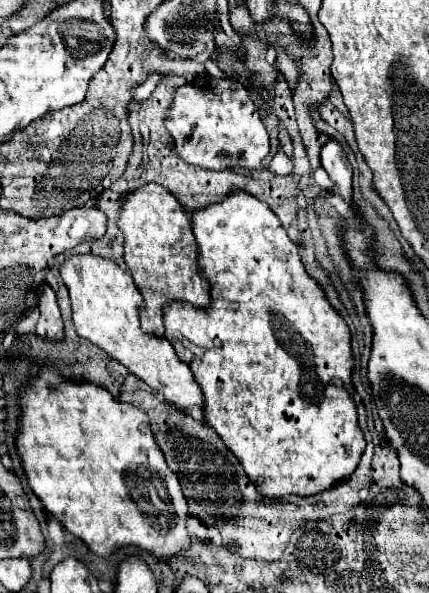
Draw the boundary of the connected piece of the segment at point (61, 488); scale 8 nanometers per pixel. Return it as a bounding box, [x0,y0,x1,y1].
[17,368,191,560]

